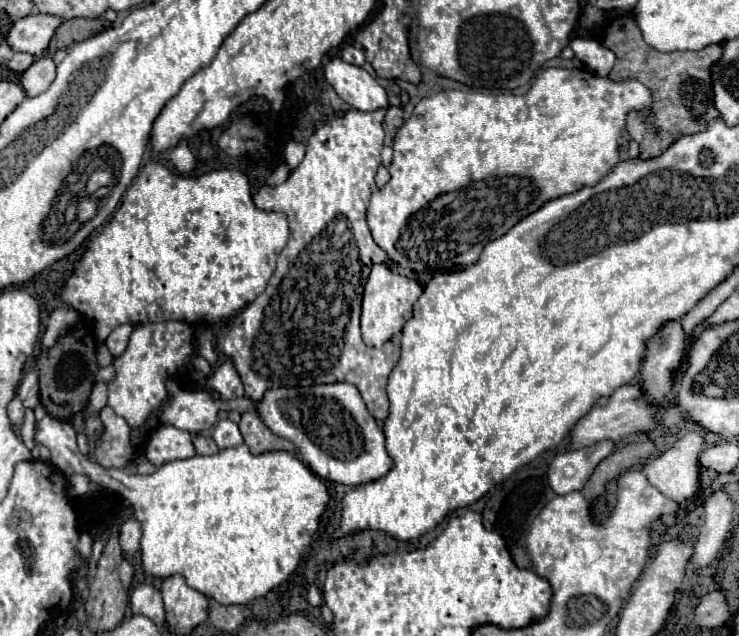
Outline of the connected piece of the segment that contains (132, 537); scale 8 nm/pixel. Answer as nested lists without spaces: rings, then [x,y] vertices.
[[[131,516],[123,522],[119,540],[121,540],[123,554],[127,558],[133,558],[133,554],[139,550],[139,540],[141,540],[141,522],[135,516]]]

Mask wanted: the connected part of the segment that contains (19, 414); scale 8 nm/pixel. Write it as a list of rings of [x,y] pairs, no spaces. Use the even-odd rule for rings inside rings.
[[[15,396],[9,404],[7,404],[7,412],[9,412],[9,418],[13,424],[21,424],[23,422],[23,402],[19,396]]]

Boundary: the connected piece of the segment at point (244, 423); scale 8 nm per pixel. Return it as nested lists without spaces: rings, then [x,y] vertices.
[[[245,412],[239,422],[239,430],[245,438],[245,444],[249,446],[251,454],[261,454],[265,450],[289,450],[295,452],[293,442],[273,434],[265,422],[259,418],[257,412]]]

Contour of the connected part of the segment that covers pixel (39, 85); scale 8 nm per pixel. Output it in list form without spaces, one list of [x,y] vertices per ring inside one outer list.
[[[49,56],[35,60],[23,74],[21,74],[21,88],[29,98],[45,92],[55,78],[55,64]]]

